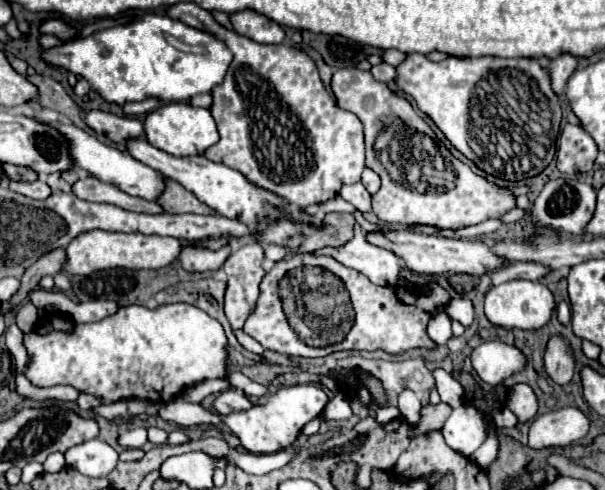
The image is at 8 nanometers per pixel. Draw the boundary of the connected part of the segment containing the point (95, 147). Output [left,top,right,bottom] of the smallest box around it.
[44,120,164,200]

